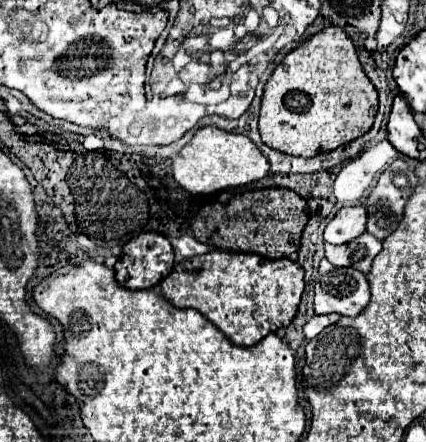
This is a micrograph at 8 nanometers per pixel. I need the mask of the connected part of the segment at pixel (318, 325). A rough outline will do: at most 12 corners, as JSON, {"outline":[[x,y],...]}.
{"outline":[[338,314],[312,316],[304,324],[304,336],[316,338],[326,326],[340,320]]}

